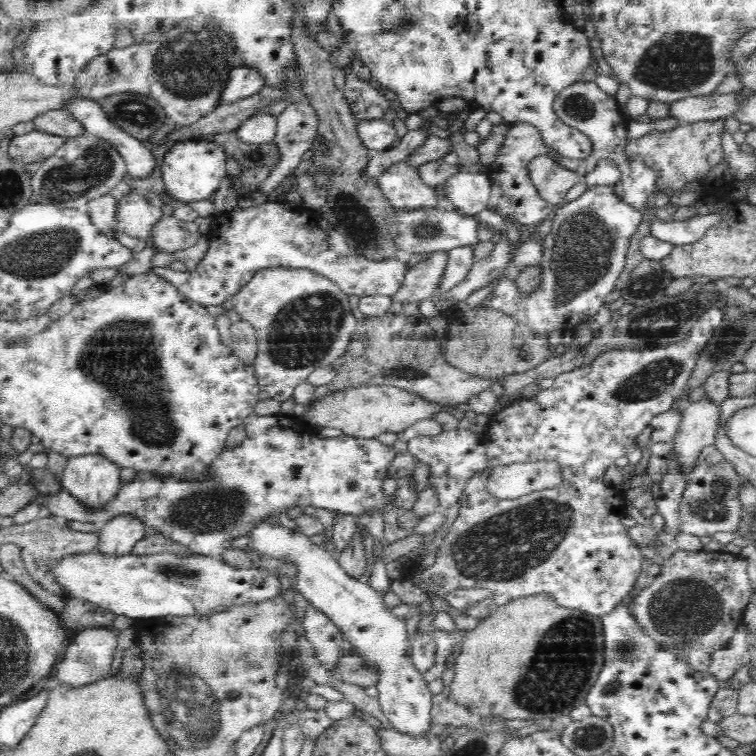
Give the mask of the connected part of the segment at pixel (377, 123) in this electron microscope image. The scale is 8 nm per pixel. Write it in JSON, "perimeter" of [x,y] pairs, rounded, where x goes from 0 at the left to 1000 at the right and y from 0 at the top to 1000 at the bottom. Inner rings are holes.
{"perimeter":[[[511,156],[475,159],[472,176],[481,193],[488,196],[491,202],[512,198],[519,188],[526,183],[521,165],[519,165],[517,160],[511,159]]]}

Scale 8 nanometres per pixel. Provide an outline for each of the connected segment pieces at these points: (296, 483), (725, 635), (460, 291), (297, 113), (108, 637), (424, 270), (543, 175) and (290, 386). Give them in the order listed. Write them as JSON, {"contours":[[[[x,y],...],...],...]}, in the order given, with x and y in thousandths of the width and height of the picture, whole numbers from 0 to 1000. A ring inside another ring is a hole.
{"contours":[[[[336,546],[329,553],[325,553],[323,558],[325,566],[325,579],[320,581],[317,590],[303,590],[300,586],[298,590],[279,607],[279,610],[262,623],[246,623],[246,626],[228,626],[214,622],[187,622],[181,623],[180,630],[169,638],[161,638],[156,646],[156,651],[148,656],[148,659],[139,661],[131,668],[119,668],[116,663],[111,663],[106,659],[98,657],[90,651],[79,651],[75,656],[65,657],[63,660],[56,660],[52,656],[48,660],[48,664],[60,669],[65,677],[71,679],[71,683],[85,685],[85,688],[103,688],[103,690],[122,690],[130,694],[134,694],[146,688],[151,688],[156,684],[172,684],[179,689],[183,689],[188,696],[190,696],[196,705],[205,705],[231,717],[233,720],[241,722],[243,726],[250,730],[259,733],[270,733],[275,735],[288,735],[294,734],[307,720],[310,714],[315,712],[331,710],[331,706],[335,706],[336,700],[340,700],[341,696],[353,690],[357,683],[365,683],[365,680],[373,680],[384,675],[384,672],[394,672],[394,669],[402,671],[414,671],[417,672],[433,672],[438,676],[450,679],[466,679],[471,683],[476,683],[489,675],[489,672],[500,672],[503,677],[507,677],[511,672],[511,659],[505,651],[504,643],[505,636],[509,632],[513,619],[516,619],[517,612],[525,606],[528,594],[522,590],[511,590],[511,587],[504,587],[497,581],[484,581],[466,578],[460,575],[452,575],[447,579],[429,579],[426,574],[422,573],[422,569],[417,566],[410,558],[405,557],[403,550],[384,550],[384,549],[365,549],[365,550],[341,550]]],[[[894,722],[894,728],[881,735],[876,741],[874,757],[872,761],[861,765],[857,772],[843,779],[843,782],[827,795],[827,802],[832,807],[832,815],[840,823],[840,827],[856,841],[860,843],[868,854],[881,862],[893,865],[902,876],[907,877],[915,886],[921,889],[931,889],[939,881],[939,874],[944,865],[950,862],[954,857],[958,857],[966,845],[971,841],[976,827],[983,823],[983,810],[985,808],[987,800],[992,796],[995,787],[995,779],[992,778],[989,758],[988,758],[989,743],[980,734],[963,733],[952,728],[947,722],[938,722],[929,725],[926,728],[910,728],[902,724]]],[[[667,308],[653,319],[653,325],[648,331],[646,339],[640,339],[638,343],[628,341],[622,360],[614,373],[610,373],[598,386],[587,389],[587,392],[573,392],[573,399],[579,396],[601,394],[601,397],[614,397],[624,386],[643,378],[647,373],[651,373],[655,368],[661,368],[664,358],[669,354],[669,351],[676,345],[675,319]]],[[[406,134],[381,135],[365,157],[361,187],[373,200],[376,212],[356,226],[340,249],[353,259],[394,220],[398,206],[410,196],[422,160],[417,143]]],[[[149,828],[108,831],[106,839],[95,845],[85,865],[85,872],[75,881],[75,892],[70,898],[73,902],[85,901],[93,906],[118,903],[142,893],[148,886],[151,862],[156,857],[156,833],[151,833]]],[[[569,332],[561,344],[540,353],[528,373],[526,381],[513,392],[521,402],[548,402],[571,393],[581,365],[591,348],[593,332]]],[[[710,204],[698,216],[700,234],[714,259],[731,274],[747,267],[751,251],[770,237],[767,229],[754,225],[729,204]]],[[[373,354],[340,357],[340,361],[335,365],[333,370],[331,370],[331,373],[328,373],[320,384],[315,385],[312,392],[304,394],[304,398],[310,401],[310,406],[307,409],[315,413],[320,422],[325,422],[328,426],[333,427],[340,439],[340,467],[336,476],[332,479],[332,483],[337,489],[341,511],[345,516],[349,516],[349,519],[354,519],[357,526],[366,528],[372,532],[385,526],[386,517],[392,513],[392,511],[394,511],[398,505],[405,504],[406,495],[410,495],[410,492],[418,489],[422,484],[438,483],[442,476],[454,467],[454,463],[458,460],[459,452],[462,451],[463,442],[466,442],[470,435],[472,425],[466,415],[459,389],[450,386],[447,380],[433,368],[402,356],[389,357]]]]}

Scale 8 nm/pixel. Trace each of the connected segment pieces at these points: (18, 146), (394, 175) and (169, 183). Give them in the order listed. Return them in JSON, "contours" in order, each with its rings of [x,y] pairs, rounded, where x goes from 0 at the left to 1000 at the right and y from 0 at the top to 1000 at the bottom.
{"contours":[[[[48,171],[32,177],[12,177],[9,202],[36,216],[53,213],[69,206],[83,185],[81,180]]],[[[533,213],[501,235],[511,262],[526,280],[553,282],[553,278],[574,278],[579,272],[573,247],[561,243],[552,234],[552,224],[537,220]]],[[[265,181],[229,189],[225,197],[217,201],[210,221],[222,257],[241,267],[255,267],[275,262],[288,251],[299,230],[299,214],[302,202],[294,189]]]]}

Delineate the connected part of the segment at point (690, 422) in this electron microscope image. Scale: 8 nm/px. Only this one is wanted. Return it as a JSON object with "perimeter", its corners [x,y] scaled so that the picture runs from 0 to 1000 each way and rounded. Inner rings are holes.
{"perimeter":[[[937,521],[911,532],[899,546],[899,561],[892,579],[898,606],[906,614],[905,626],[918,614],[929,593],[946,589],[956,556],[954,533]]]}

